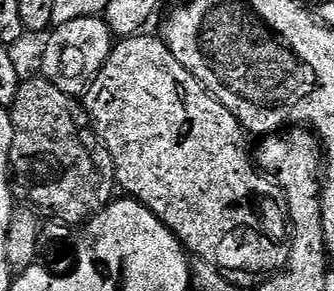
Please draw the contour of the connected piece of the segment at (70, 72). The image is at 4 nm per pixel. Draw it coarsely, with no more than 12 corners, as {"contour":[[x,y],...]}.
{"contour":[[104,16],[61,21],[40,76],[80,98],[115,34]]}

